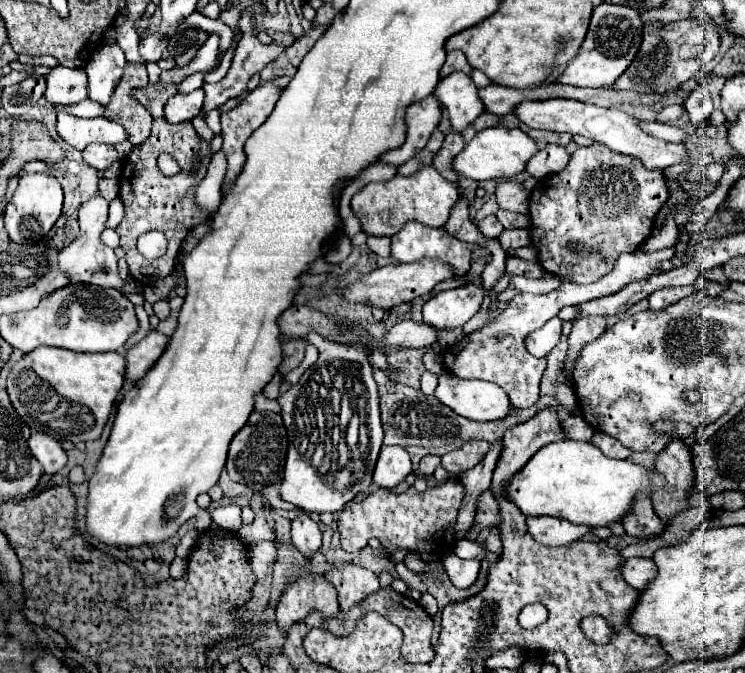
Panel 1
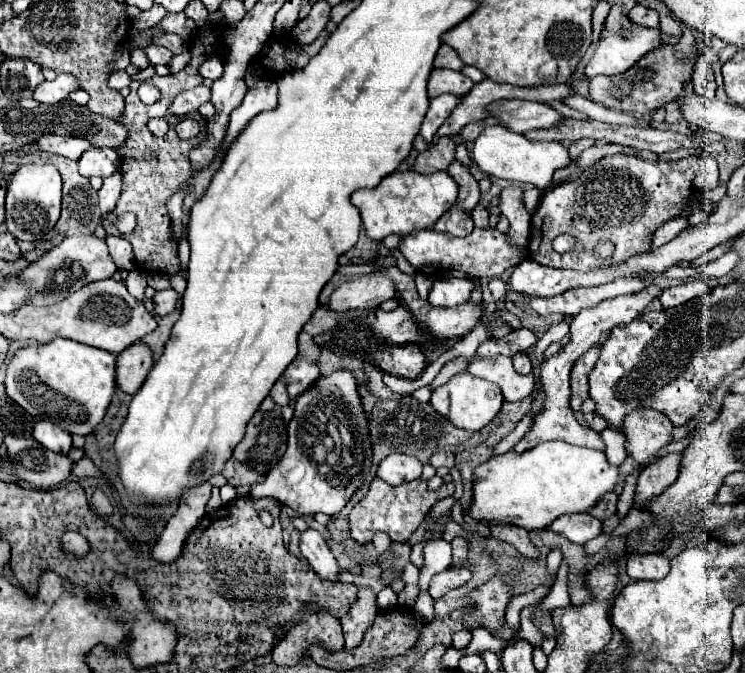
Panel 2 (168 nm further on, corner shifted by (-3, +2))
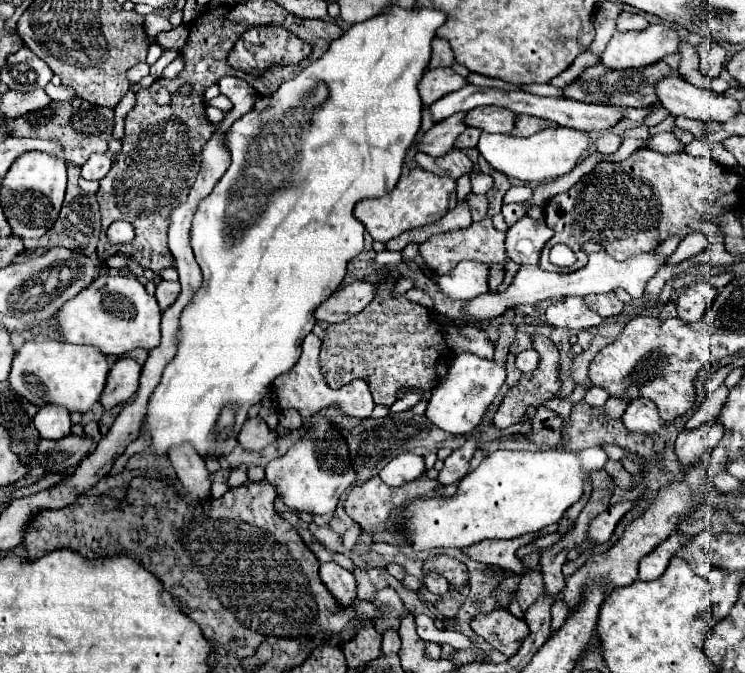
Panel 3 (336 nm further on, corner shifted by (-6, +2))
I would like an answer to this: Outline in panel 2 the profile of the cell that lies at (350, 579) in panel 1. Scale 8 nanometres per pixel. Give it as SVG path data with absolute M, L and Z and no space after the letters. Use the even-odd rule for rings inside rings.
M359 587L357 599L351 605L349 613L341 617L343 635L345 635L345 647L359 645L359 639L363 639L363 631L373 623L377 615L377 595L371 587Z

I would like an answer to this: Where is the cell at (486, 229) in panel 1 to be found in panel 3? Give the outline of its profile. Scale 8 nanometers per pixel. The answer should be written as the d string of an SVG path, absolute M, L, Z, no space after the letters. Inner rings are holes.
M468 193L466 201L470 203L470 213L474 221L480 221L482 217L486 217L486 209L488 209L488 199L486 195L476 195L476 193Z

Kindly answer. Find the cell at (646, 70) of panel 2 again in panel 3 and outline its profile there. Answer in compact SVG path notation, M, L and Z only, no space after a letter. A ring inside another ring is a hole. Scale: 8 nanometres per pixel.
M658 61L650 67L642 69L608 69L602 63L596 63L580 73L576 81L566 85L564 97L582 101L582 103L600 103L600 105L618 105L618 107L648 107L658 103L658 97L654 95L654 83L658 79L670 75L670 67L664 61Z

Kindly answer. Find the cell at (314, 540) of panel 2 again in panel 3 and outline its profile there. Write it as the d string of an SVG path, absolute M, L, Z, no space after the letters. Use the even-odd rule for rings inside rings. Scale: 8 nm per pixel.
M324 563L320 567L320 579L326 589L330 589L340 607L350 607L350 603L356 601L356 579L350 571L342 569L336 563Z

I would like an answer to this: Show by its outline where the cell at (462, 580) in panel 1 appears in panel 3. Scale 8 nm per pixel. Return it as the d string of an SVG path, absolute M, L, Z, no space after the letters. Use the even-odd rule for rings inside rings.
M426 571L422 581L424 581L424 587L434 595L444 595L450 591L450 585L446 583L446 579L442 579L442 575L438 575L434 571Z

